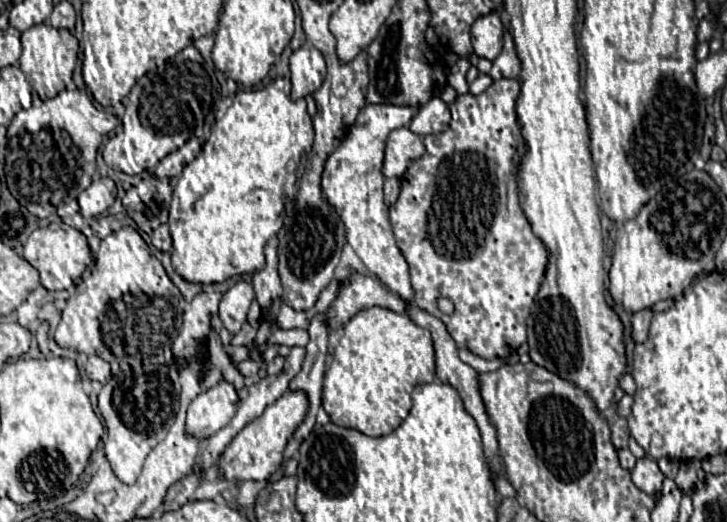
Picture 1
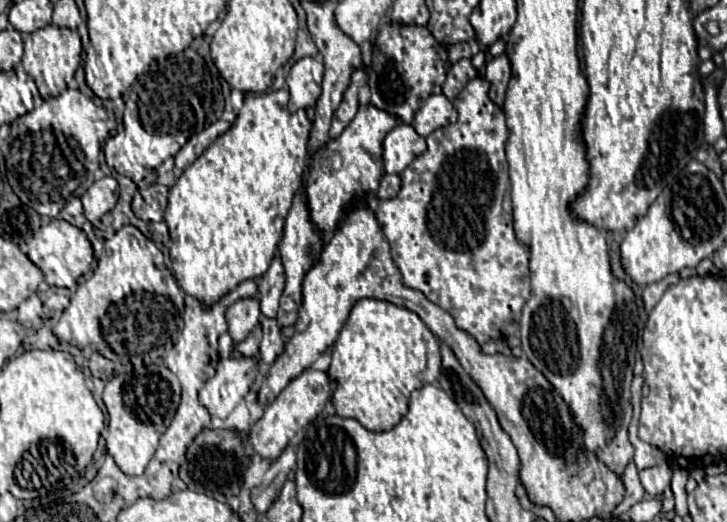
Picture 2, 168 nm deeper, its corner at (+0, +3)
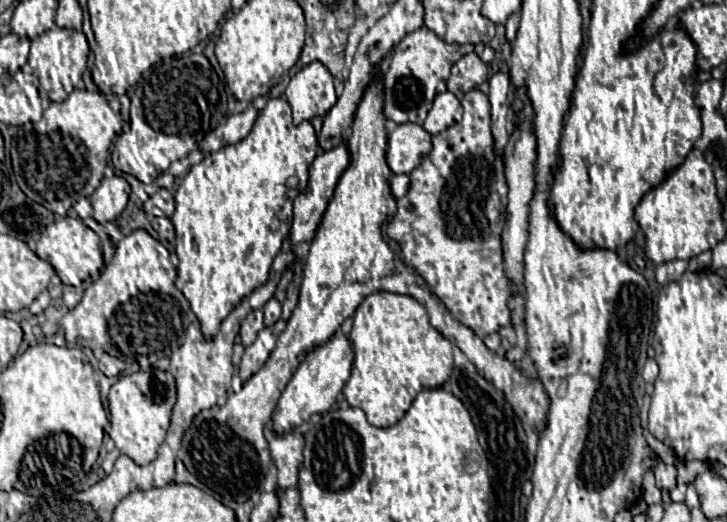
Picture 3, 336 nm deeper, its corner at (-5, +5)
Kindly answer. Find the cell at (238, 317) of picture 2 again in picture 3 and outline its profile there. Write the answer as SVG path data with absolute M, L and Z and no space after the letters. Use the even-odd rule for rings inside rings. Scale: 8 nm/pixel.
M261 310L251 312L251 314L243 320L243 324L241 324L241 332L239 332L241 344L247 348L247 346L255 340L255 336L259 334L259 330L261 330L263 326L265 326L265 324L263 324L263 312L261 312Z

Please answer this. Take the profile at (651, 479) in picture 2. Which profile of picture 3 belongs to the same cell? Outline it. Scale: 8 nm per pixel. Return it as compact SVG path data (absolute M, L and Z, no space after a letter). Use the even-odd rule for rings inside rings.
M663 462L656 464L654 469L656 486L660 489L672 490L677 485L677 468L675 465L667 465Z

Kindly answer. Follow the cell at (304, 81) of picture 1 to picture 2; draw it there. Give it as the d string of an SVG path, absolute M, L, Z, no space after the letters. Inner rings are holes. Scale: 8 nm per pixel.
M304 56L294 62L286 78L290 90L290 102L288 102L290 112L296 112L298 108L316 106L316 100L322 92L322 76L324 76L324 64L320 58Z

